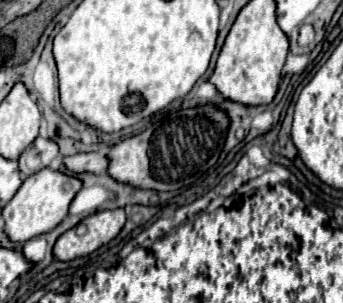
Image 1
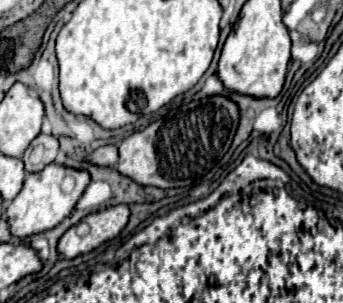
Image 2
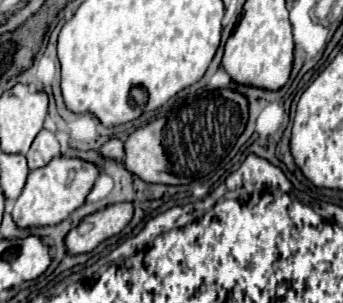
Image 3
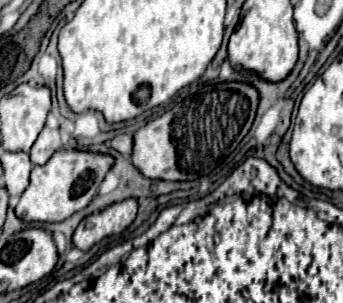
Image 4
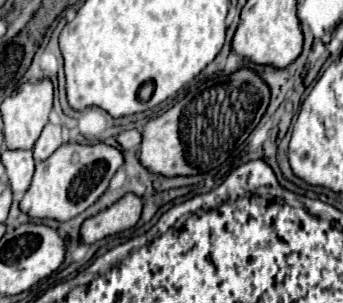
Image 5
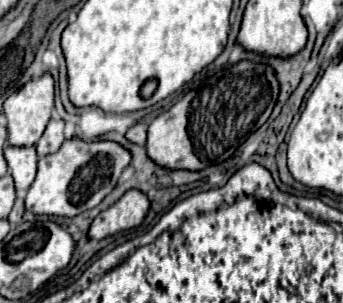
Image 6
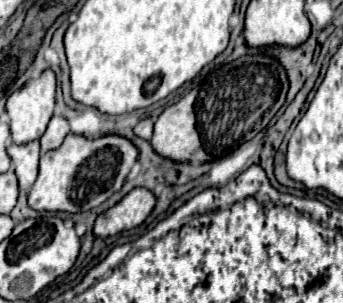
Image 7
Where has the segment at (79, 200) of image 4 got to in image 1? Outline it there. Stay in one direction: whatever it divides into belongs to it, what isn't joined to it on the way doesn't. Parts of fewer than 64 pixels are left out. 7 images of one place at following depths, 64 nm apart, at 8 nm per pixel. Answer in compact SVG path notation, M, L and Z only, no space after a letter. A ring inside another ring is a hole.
M44 168L32 176L28 176L20 190L14 194L14 198L4 206L2 216L6 220L6 234L10 236L10 240L14 242L26 242L34 236L46 234L52 228L56 228L70 210L70 204L74 200L74 196L80 192L82 188L82 180L78 176L72 174L64 174L60 170L52 170L52 168Z

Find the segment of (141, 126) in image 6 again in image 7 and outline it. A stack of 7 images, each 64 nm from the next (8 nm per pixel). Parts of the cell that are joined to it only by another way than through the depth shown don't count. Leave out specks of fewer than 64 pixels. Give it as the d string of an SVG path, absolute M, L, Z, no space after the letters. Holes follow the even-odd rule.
M148 116L148 118L140 120L140 122L134 126L134 132L136 132L136 136L150 140L150 138L152 138L152 128L154 128L154 118Z

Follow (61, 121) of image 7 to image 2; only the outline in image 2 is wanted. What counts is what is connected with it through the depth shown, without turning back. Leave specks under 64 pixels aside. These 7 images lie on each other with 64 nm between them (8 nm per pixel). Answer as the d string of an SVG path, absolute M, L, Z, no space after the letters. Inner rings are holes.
M38 134L22 158L26 164L26 172L28 174L40 172L44 166L54 162L56 154L58 154L58 140L50 134Z

